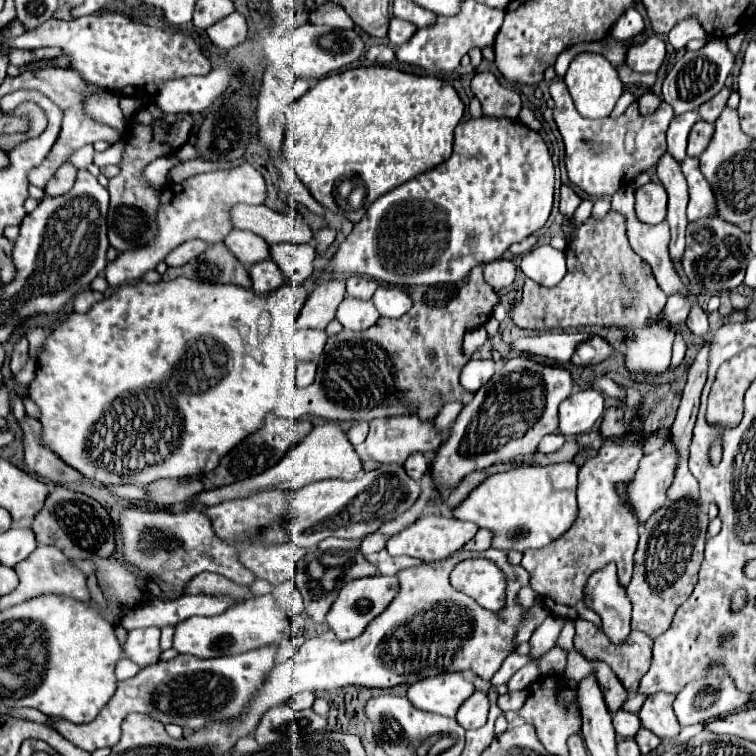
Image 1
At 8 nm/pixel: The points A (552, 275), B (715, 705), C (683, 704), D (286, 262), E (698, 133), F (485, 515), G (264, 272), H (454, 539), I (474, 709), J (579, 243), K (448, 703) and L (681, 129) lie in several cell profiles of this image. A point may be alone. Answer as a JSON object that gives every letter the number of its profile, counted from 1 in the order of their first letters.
{"A":1,"B":2,"C":2,"D":3,"E":4,"F":5,"G":6,"H":7,"I":8,"J":9,"K":10,"L":11}

